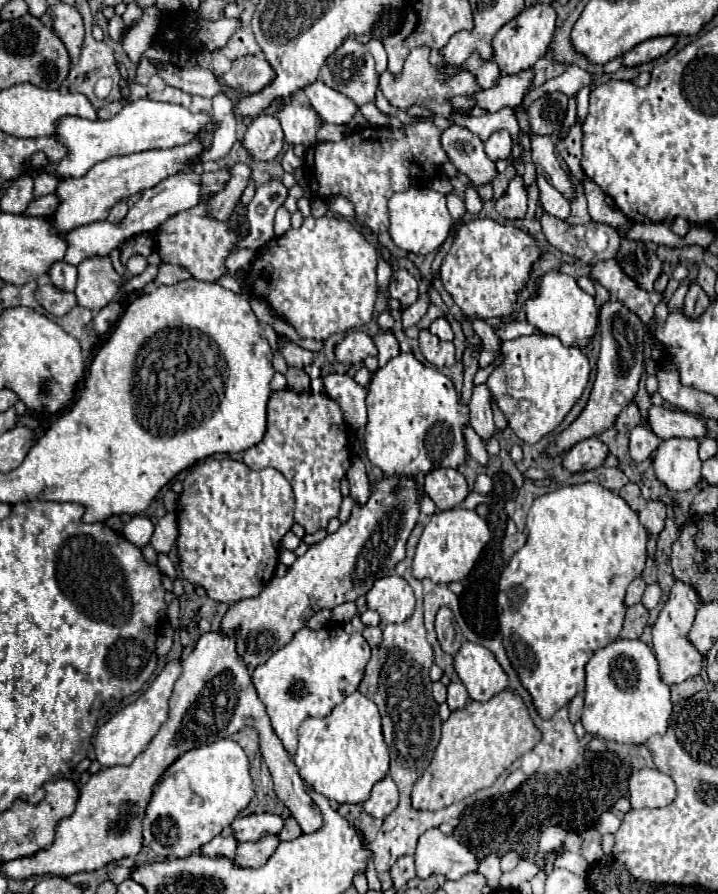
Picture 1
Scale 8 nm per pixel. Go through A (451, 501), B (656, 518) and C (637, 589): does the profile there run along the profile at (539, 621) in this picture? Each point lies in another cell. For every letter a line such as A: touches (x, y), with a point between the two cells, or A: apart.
A: apart
B: touches (646, 533)
C: touches (626, 589)

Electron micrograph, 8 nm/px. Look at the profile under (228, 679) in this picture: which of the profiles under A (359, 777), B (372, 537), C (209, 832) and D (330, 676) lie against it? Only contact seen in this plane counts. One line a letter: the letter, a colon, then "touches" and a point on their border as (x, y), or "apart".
A: touches (298, 771)
B: touches (235, 648)
C: touches (164, 772)
D: touches (273, 729)

